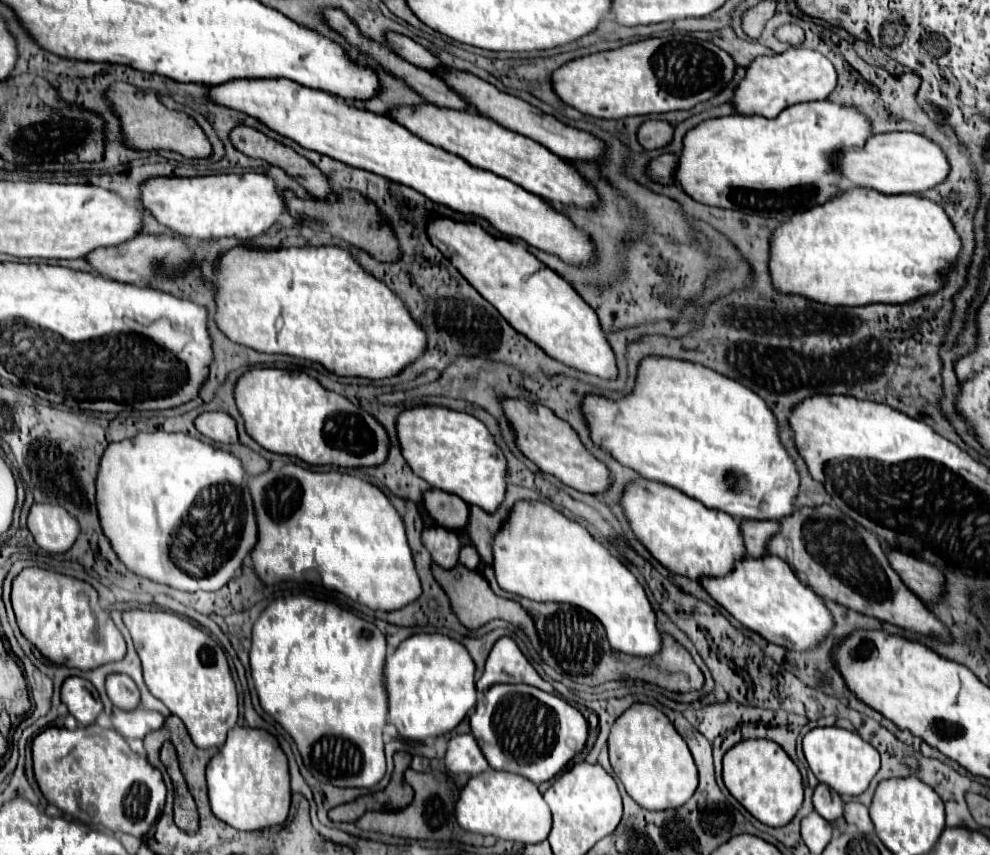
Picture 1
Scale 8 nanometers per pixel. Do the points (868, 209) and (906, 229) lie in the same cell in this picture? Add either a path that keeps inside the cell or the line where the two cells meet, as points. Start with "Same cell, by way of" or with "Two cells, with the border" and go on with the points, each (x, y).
Same cell, by way of (888, 221)

